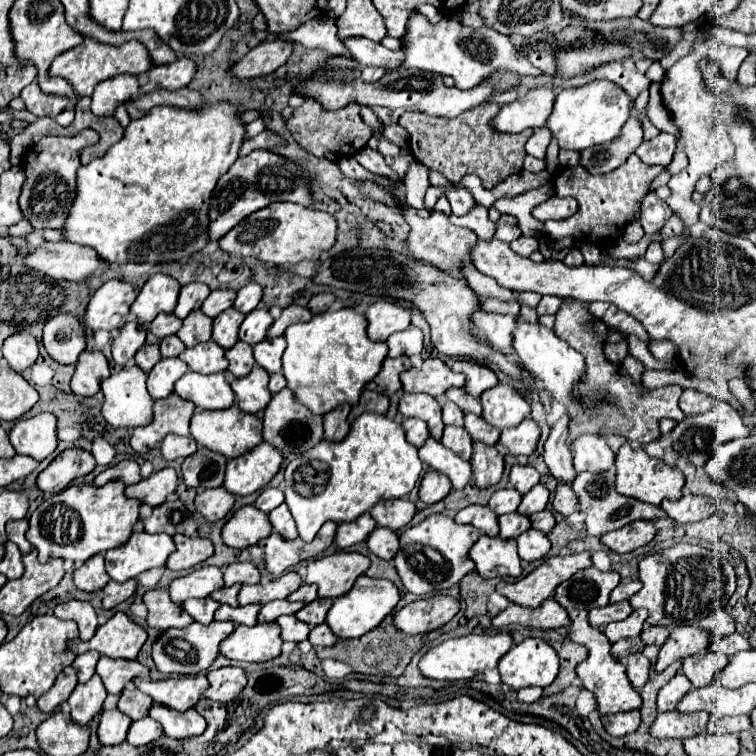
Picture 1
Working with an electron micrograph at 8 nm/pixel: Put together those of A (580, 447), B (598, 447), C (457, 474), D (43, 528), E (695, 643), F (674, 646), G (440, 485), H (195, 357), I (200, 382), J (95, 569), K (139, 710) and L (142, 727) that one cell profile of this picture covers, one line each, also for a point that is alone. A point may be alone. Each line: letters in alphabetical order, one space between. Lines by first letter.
A B
C
D
E F
G
H
I
J
K
L

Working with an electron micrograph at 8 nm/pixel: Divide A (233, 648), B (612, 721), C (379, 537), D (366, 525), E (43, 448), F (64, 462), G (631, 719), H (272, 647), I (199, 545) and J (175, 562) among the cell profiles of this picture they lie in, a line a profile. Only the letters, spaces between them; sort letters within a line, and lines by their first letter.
A H
B G
C
D
E
F
I J

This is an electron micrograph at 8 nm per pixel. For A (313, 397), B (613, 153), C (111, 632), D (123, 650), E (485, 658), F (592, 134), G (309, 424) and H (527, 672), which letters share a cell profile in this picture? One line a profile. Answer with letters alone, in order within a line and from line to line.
A
B
C D
E
F
G
H

